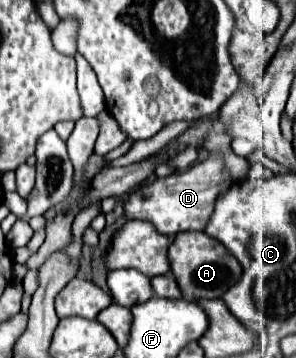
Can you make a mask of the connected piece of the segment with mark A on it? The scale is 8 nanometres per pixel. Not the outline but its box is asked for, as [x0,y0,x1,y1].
[169,231,243,301]

